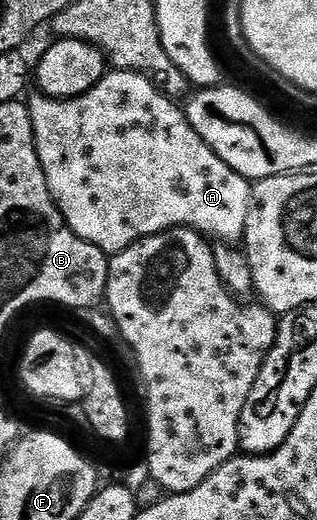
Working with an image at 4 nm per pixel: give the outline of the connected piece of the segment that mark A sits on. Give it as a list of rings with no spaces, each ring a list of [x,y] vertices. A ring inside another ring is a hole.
[[[113,69],[106,73],[104,78],[94,84],[85,94],[76,98],[48,98],[39,92],[33,94],[32,99],[27,99],[26,105],[34,128],[38,160],[42,164],[42,172],[46,176],[50,196],[54,196],[54,204],[62,212],[66,224],[82,240],[94,244],[101,252],[111,256],[130,248],[135,242],[141,242],[152,234],[160,234],[163,230],[175,230],[177,228],[197,230],[199,234],[203,234],[209,240],[217,238],[215,241],[220,244],[236,244],[243,239],[246,216],[250,212],[250,200],[252,199],[252,186],[249,179],[242,177],[238,172],[234,172],[234,168],[227,166],[204,143],[202,136],[198,136],[198,132],[194,132],[194,128],[188,123],[187,113],[181,107],[179,110],[172,103],[175,101],[167,93],[161,92],[157,83],[149,75],[138,74],[135,70]]]

